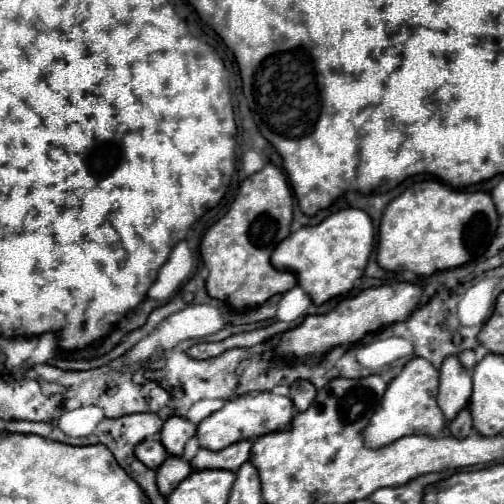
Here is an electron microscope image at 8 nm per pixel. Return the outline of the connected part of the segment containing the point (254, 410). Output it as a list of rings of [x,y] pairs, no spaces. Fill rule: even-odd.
[[[260,392],[256,396],[246,394],[246,396],[238,396],[230,402],[226,402],[226,406],[222,410],[218,410],[212,416],[208,416],[206,420],[202,420],[198,424],[196,438],[202,448],[216,452],[216,450],[224,450],[226,446],[230,446],[234,442],[240,442],[242,438],[254,440],[254,438],[260,438],[270,432],[290,430],[292,418],[294,418],[294,404],[288,396],[276,396],[272,392]]]

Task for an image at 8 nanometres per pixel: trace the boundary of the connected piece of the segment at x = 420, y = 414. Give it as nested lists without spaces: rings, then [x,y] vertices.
[[[412,358],[402,368],[402,372],[388,384],[380,406],[372,414],[368,426],[364,428],[366,448],[382,448],[408,434],[438,438],[440,432],[444,430],[446,420],[436,404],[436,396],[438,396],[438,370],[424,358]]]

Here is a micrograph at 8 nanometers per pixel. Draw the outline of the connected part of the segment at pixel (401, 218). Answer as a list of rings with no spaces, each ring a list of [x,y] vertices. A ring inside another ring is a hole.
[[[438,180],[416,182],[386,206],[378,230],[376,262],[388,272],[410,270],[420,278],[470,264],[490,246],[498,220],[488,192],[448,190]]]

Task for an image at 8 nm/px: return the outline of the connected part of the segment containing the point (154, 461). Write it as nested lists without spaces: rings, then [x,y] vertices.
[[[148,438],[148,440],[140,442],[136,446],[136,456],[142,464],[146,464],[152,470],[156,470],[168,458],[168,454],[166,454],[166,450],[158,438]]]

